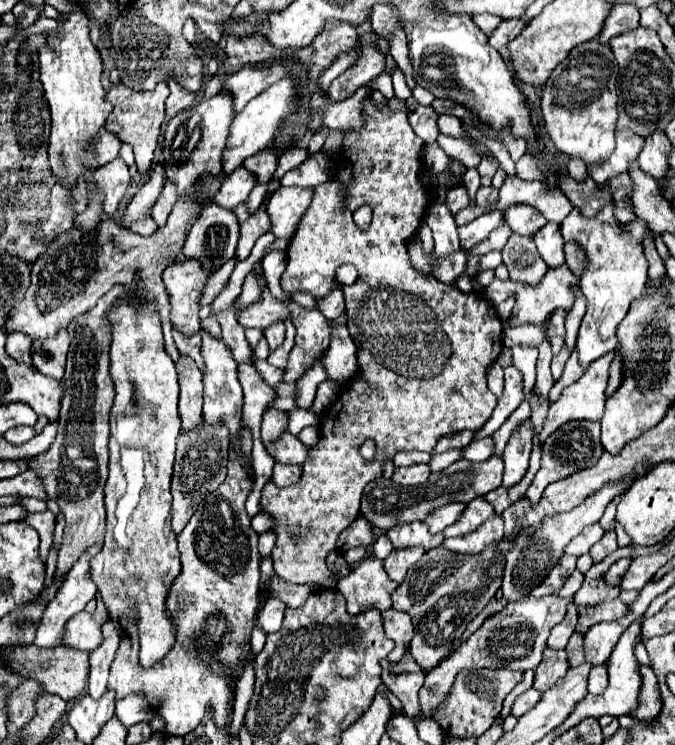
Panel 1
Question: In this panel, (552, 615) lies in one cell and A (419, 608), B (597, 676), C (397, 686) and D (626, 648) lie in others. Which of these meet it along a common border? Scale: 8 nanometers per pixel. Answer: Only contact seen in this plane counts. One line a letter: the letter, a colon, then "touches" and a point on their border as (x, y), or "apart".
A: touches (434, 667)
B: apart
C: touches (418, 694)
D: apart

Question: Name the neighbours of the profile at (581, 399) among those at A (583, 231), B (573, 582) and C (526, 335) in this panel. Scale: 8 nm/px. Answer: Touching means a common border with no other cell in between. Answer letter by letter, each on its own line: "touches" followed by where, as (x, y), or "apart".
A: touches (600, 356)
B: apart
C: apart

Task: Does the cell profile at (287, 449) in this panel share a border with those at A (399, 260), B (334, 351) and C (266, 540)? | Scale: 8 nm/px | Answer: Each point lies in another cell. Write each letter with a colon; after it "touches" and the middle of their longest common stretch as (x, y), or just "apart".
A: touches (309, 456)
B: apart
C: apart

